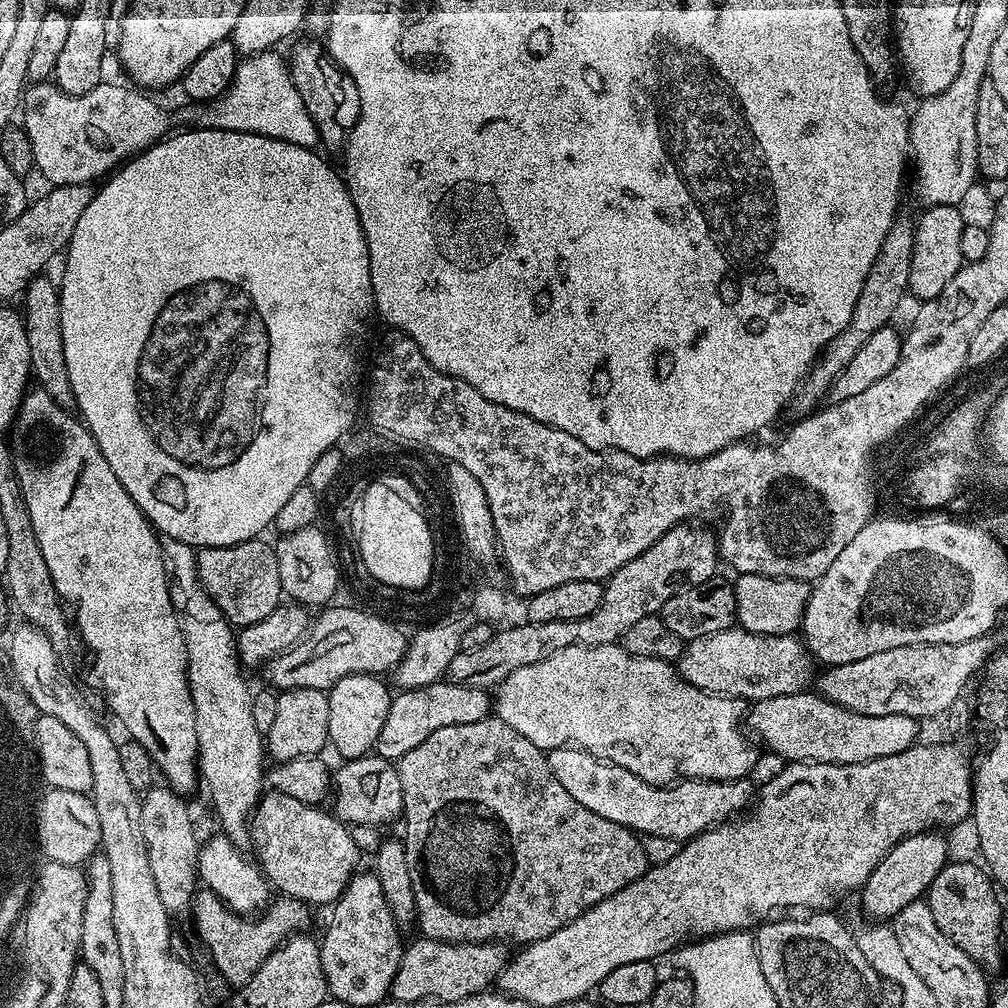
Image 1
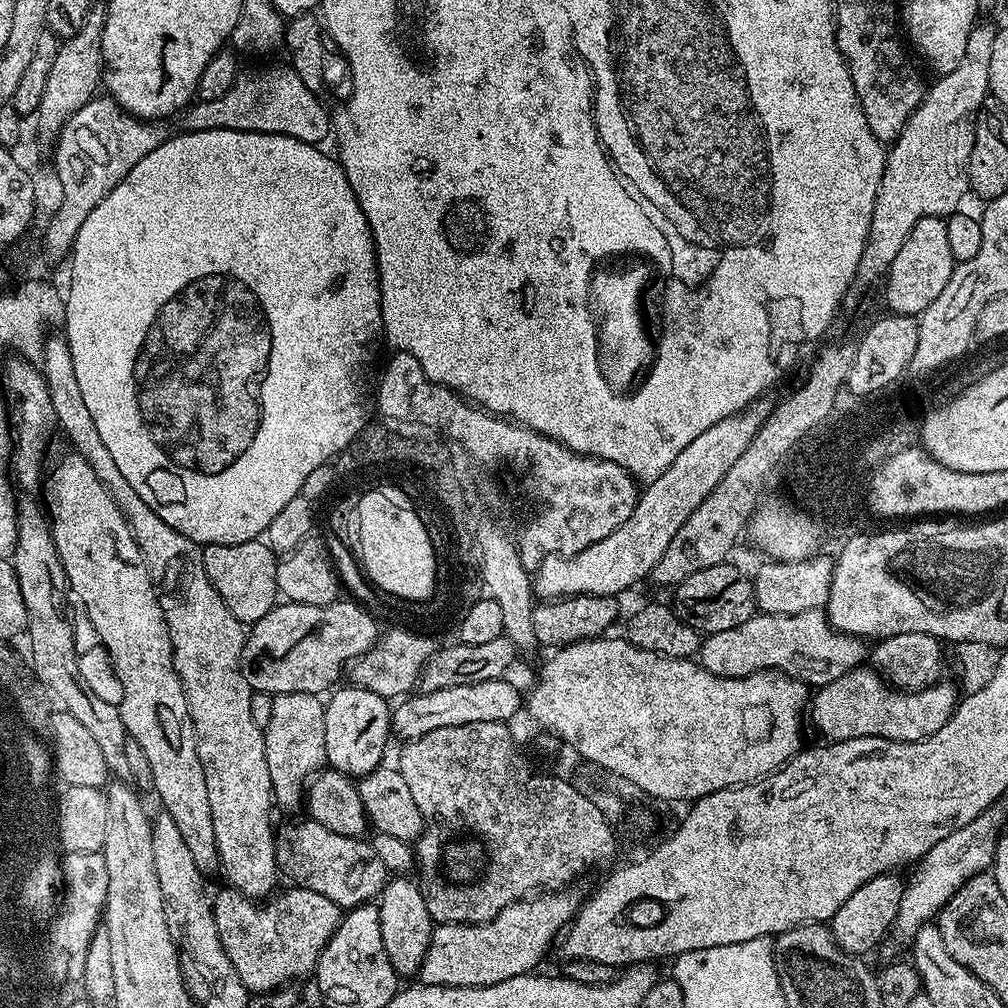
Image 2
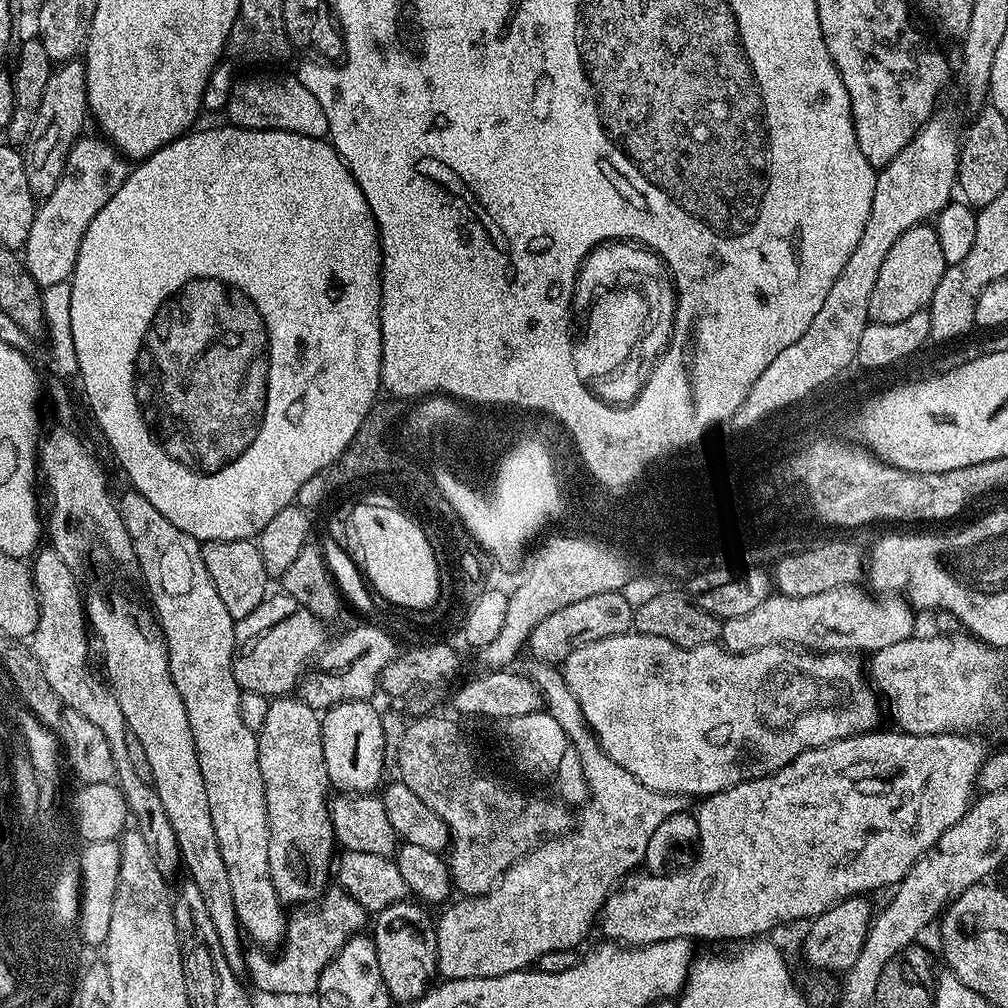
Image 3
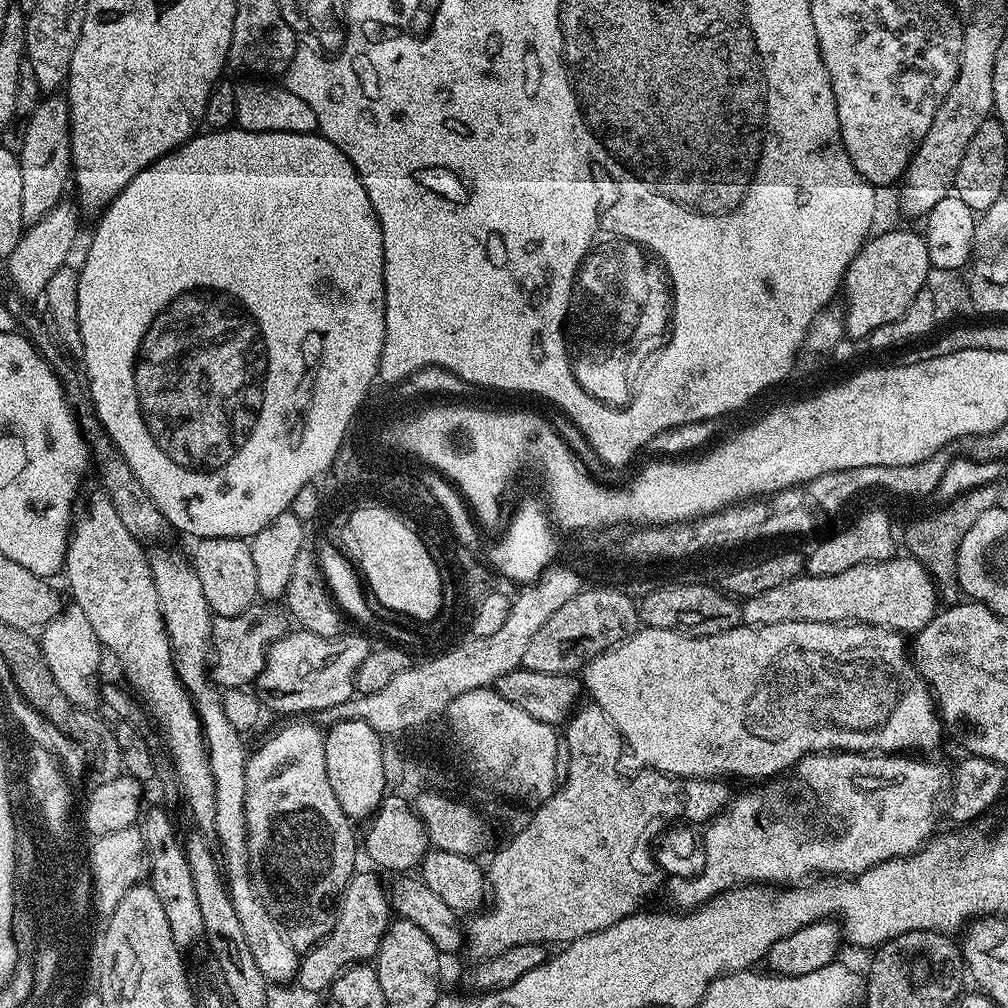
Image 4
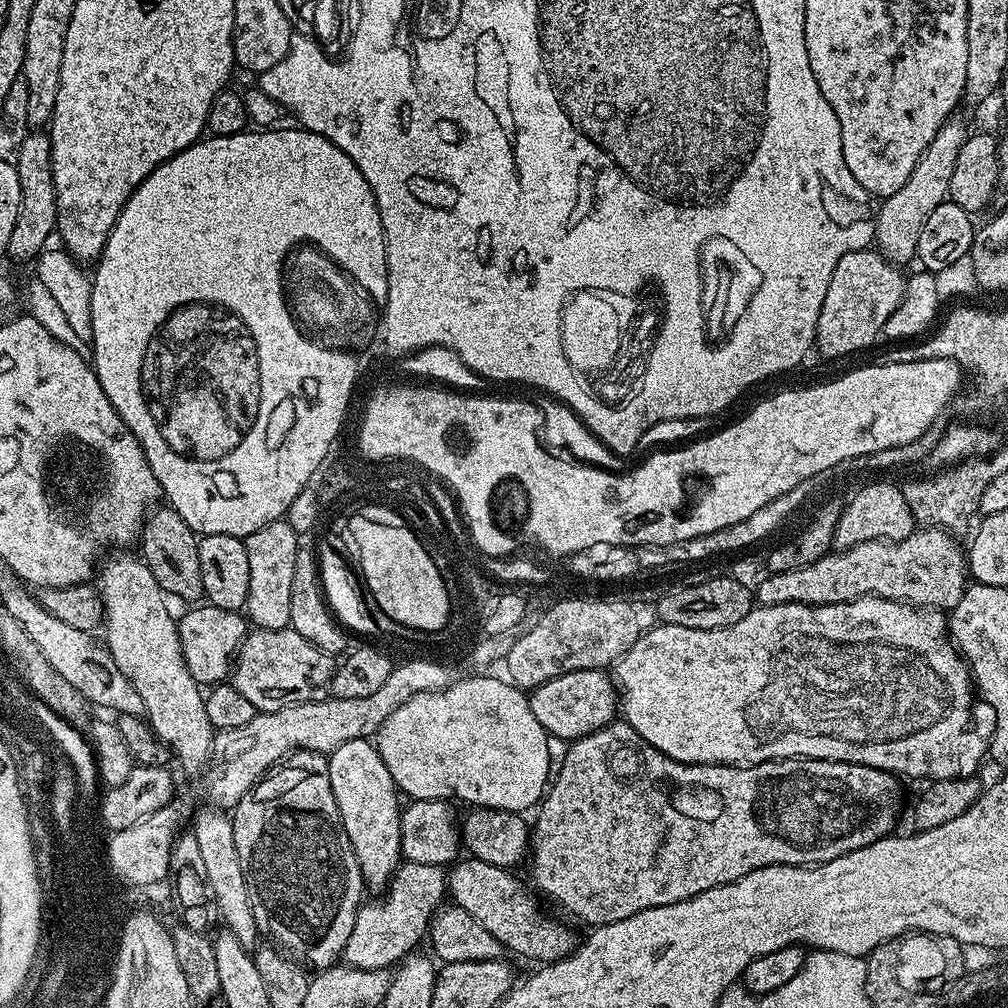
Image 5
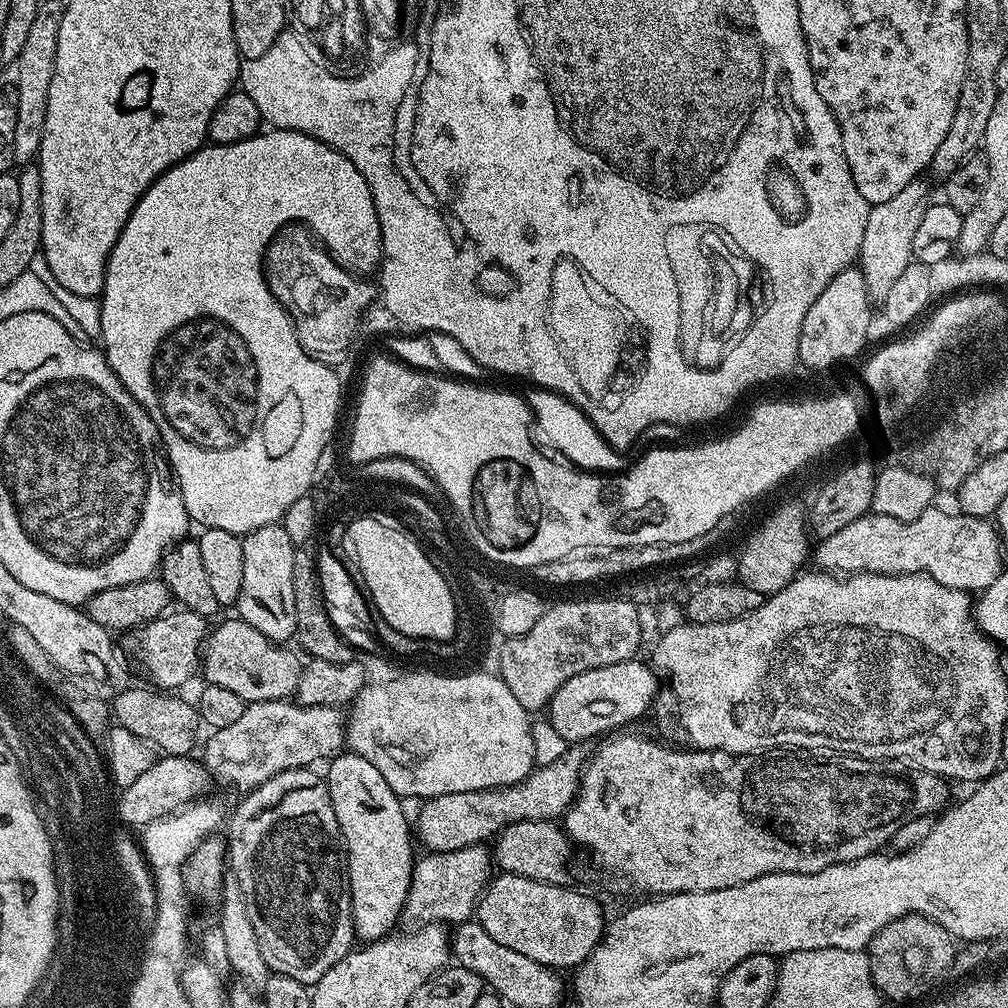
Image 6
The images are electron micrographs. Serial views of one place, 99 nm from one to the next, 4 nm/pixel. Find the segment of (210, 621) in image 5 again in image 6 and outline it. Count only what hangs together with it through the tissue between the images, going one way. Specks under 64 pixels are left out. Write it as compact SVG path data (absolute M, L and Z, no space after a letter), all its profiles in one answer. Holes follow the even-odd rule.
M176 610L173 616L163 614L155 620L149 620L137 631L132 640L132 648L136 651L136 660L148 671L153 685L162 690L176 690L192 675L197 675L202 664L202 649L208 639L210 624L205 617L196 612Z

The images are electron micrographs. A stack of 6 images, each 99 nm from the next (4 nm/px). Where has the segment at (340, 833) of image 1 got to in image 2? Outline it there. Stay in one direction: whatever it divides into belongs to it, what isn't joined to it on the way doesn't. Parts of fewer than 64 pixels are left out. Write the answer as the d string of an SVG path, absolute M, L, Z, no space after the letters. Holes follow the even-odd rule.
M304 818L300 825L279 825L276 832L276 867L281 873L300 871L304 875L303 887L316 890L325 898L330 898L341 910L356 908L359 904L367 904L375 901L384 885L390 879L387 868L382 866L382 858L374 854L371 843L359 836L343 836L334 834L334 830L326 830L326 826L318 826L311 818Z

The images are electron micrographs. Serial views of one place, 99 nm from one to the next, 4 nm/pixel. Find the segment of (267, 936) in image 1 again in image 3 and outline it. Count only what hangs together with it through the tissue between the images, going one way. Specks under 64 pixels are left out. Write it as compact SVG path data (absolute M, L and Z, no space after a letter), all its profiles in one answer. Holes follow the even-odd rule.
M339 886L329 887L311 906L300 906L293 912L296 913L288 916L284 943L275 955L258 947L247 953L246 976L252 979L251 987L255 991L266 994L315 993L324 967L335 958L338 950L342 950L342 946L346 946L351 936L365 931L364 907L354 902L354 898Z

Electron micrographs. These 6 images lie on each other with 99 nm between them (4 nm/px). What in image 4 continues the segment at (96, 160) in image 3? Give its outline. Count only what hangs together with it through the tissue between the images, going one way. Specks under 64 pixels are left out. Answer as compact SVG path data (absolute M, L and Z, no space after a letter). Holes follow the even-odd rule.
M68 203L56 204L54 210L50 210L36 224L31 225L8 255L6 261L8 276L12 279L13 286L17 288L13 289L25 301L36 300L39 296L41 299L48 291L50 278L54 278L54 274L58 274L58 270L69 263L68 255L71 254L72 247L76 244L76 235L80 232L81 213L75 203L73 205Z

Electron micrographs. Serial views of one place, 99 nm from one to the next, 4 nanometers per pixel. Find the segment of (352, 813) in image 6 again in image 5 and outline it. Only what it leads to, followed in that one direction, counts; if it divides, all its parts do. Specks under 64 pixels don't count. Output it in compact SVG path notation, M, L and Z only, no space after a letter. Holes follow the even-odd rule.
M371 739L351 740L338 746L328 756L330 770L330 790L342 818L342 826L354 846L358 866L362 870L364 887L369 893L383 893L392 883L393 875L402 863L402 808L396 805L398 789L386 762L382 762L380 752Z

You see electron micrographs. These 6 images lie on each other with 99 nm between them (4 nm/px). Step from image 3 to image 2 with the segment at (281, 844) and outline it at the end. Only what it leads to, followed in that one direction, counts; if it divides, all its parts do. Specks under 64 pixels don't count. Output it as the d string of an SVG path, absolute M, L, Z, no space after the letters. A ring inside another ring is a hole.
M291 692L273 696L273 709L269 725L264 728L266 766L270 770L272 795L275 803L284 808L301 807L306 796L306 785L325 767L326 718L325 701L320 696L305 692Z

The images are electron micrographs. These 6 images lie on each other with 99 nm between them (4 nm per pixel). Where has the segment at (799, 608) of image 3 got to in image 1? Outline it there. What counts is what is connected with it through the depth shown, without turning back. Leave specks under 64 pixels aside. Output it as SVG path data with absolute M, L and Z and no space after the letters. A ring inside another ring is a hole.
M739 626L687 641L678 661L680 676L690 686L745 702L805 691L814 680L812 668L814 661L808 655L803 639L795 635L759 636Z

